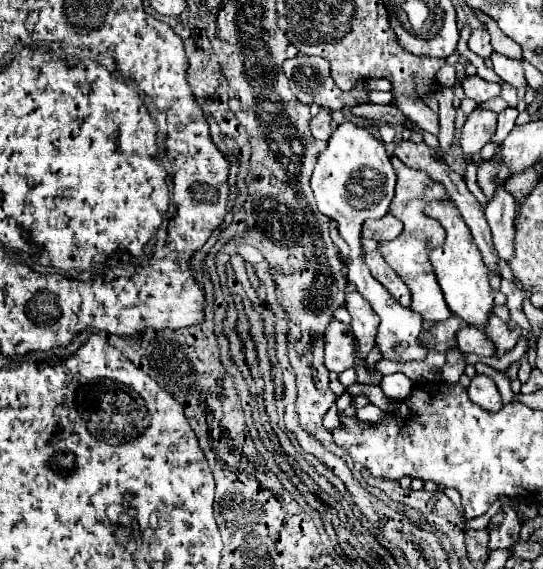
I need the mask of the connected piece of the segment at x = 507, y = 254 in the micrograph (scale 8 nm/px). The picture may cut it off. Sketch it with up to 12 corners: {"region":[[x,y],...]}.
{"region":[[500,186],[486,206],[500,258],[512,258],[514,198]]}

